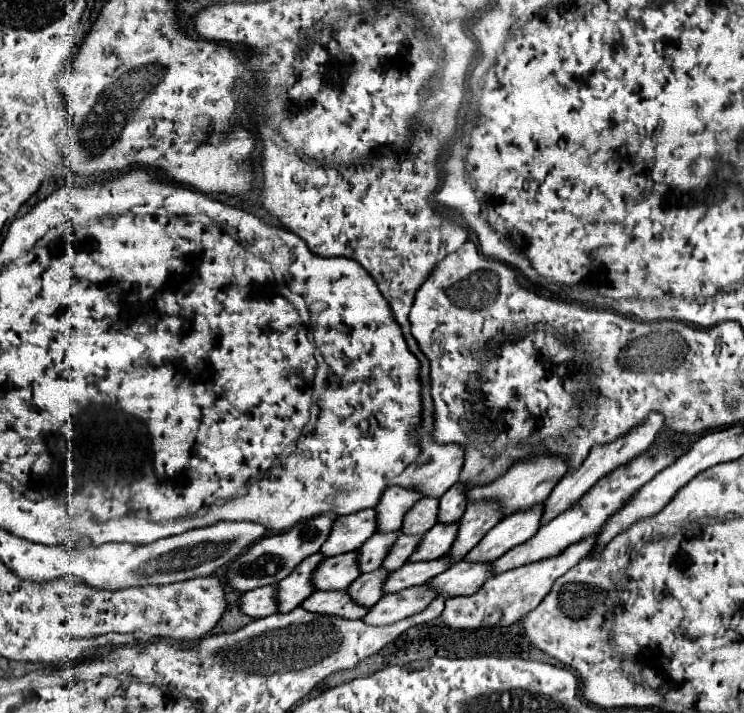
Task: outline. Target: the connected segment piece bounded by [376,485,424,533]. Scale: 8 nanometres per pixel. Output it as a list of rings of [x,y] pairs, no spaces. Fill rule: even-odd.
[[[388,487],[384,491],[384,497],[380,499],[380,505],[376,505],[376,511],[380,513],[378,521],[380,521],[380,529],[384,533],[396,531],[402,527],[404,515],[410,511],[410,507],[420,501],[424,495],[420,491],[416,491],[414,487]]]

